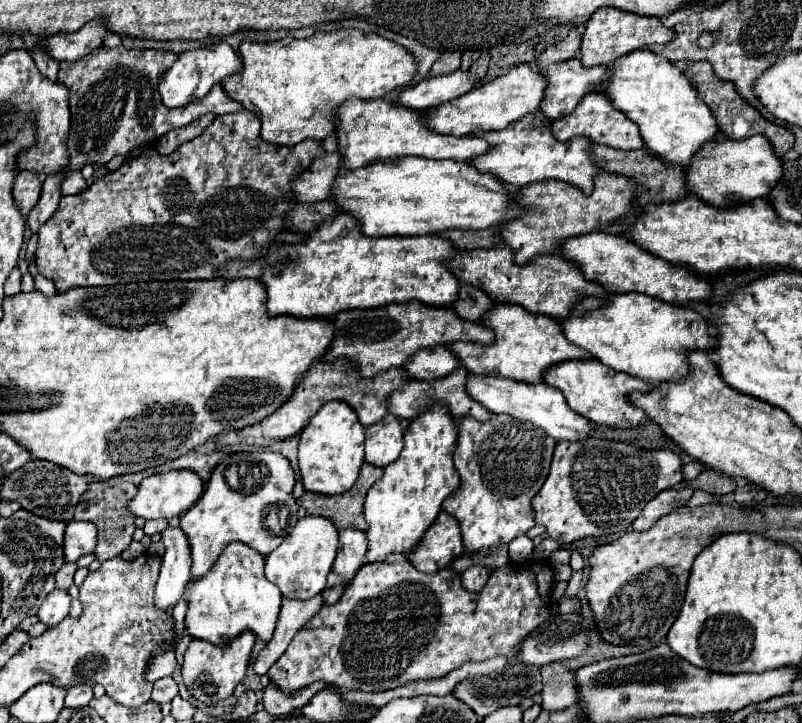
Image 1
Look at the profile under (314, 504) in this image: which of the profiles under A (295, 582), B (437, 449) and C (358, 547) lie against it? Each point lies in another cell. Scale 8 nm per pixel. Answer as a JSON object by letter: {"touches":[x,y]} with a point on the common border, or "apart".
{"A":{"touches":[324,517]},"B":{"touches":[365,499]},"C":{"touches":[353,527]}}

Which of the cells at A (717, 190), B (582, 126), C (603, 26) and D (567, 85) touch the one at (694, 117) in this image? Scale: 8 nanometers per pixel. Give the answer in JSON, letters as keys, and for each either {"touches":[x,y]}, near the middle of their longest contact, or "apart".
{"A":{"touches":[698,150]},"B":{"touches":[623,114]},"C":{"touches":[626,53]},"D":{"touches":[602,80]}}

